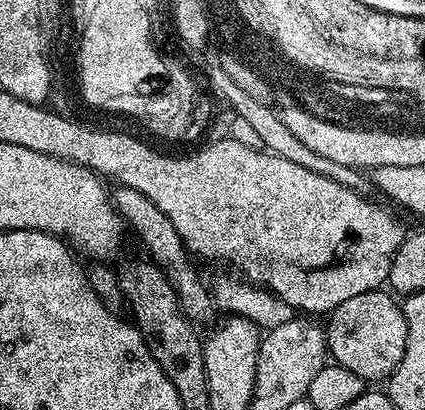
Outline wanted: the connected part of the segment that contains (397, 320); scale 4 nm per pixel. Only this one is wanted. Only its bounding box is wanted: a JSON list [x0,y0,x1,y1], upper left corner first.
[326,288,407,383]

